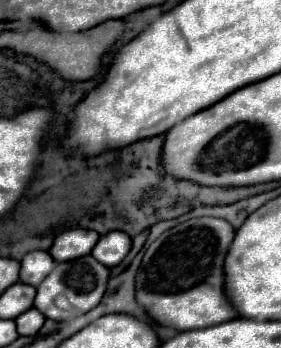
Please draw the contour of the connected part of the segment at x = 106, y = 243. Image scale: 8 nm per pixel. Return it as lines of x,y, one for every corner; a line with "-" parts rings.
112,231
100,237
96,247
92,249
92,257
106,267
116,267
130,253
130,247
132,239
128,233

